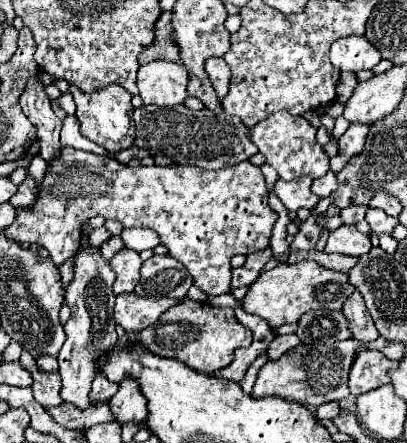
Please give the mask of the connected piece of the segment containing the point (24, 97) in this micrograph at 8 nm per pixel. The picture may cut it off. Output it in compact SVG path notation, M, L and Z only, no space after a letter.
M29 76L27 86L19 98L23 114L29 118L29 122L37 128L37 140L41 142L39 154L43 156L45 162L51 162L61 154L61 142L59 142L59 132L61 132L61 120L53 114L51 100L45 94L43 82L39 82L37 76Z

